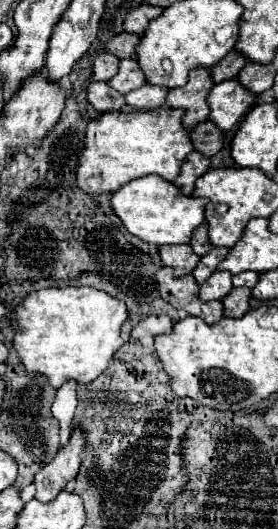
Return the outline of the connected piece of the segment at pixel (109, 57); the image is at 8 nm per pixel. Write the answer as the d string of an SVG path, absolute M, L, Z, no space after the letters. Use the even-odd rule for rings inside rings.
M100 53L94 59L94 67L92 67L94 81L110 81L110 77L118 73L118 63L120 59L114 57L112 53Z

